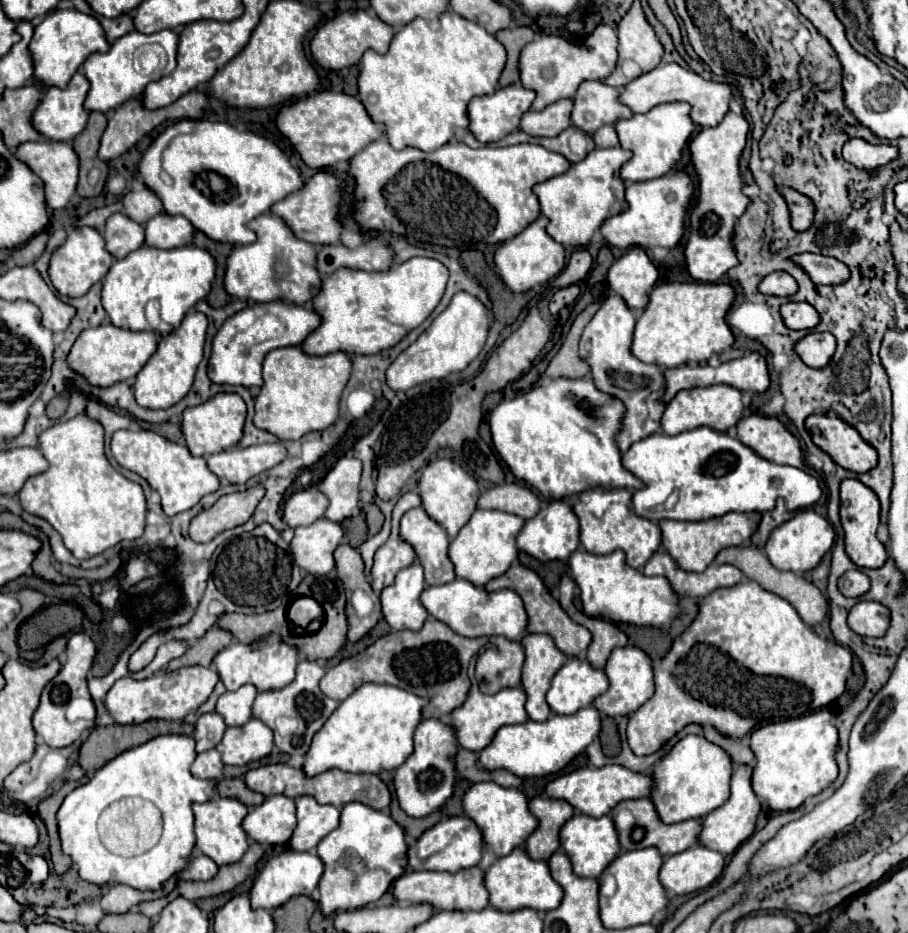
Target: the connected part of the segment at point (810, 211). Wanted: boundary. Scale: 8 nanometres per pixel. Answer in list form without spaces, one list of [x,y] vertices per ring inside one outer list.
[[[780,188],[780,192],[788,202],[788,208],[792,214],[792,228],[798,232],[808,230],[814,224],[814,212],[816,212],[814,202],[808,196],[804,196],[792,188]]]

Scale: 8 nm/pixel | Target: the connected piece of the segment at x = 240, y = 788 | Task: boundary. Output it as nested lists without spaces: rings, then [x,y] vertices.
[[[224,778],[218,782],[218,792],[224,798],[234,798],[240,800],[242,804],[246,804],[248,808],[260,806],[264,802],[264,796],[258,792],[252,792],[246,784],[244,778]]]

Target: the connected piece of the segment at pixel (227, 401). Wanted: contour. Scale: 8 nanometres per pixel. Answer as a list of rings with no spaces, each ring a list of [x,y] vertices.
[[[216,394],[208,402],[184,410],[182,434],[186,438],[186,446],[192,456],[210,456],[226,448],[238,446],[244,436],[244,422],[246,422],[244,400],[238,394]]]

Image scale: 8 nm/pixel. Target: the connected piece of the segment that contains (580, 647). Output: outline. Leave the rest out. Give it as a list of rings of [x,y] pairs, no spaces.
[[[520,562],[512,564],[512,568],[504,574],[504,576],[498,576],[496,580],[490,580],[486,586],[484,586],[488,592],[494,592],[494,590],[502,590],[502,588],[510,588],[514,592],[520,594],[524,606],[526,606],[526,612],[528,612],[528,632],[540,632],[540,634],[548,634],[554,638],[556,646],[566,654],[566,656],[578,656],[582,654],[590,642],[592,642],[592,634],[588,628],[584,628],[582,624],[576,624],[560,606],[560,602],[556,598],[552,598],[552,594],[548,592],[548,588],[544,586],[544,582],[540,580],[540,576],[534,572],[534,570],[528,570],[526,566],[522,566]]]

